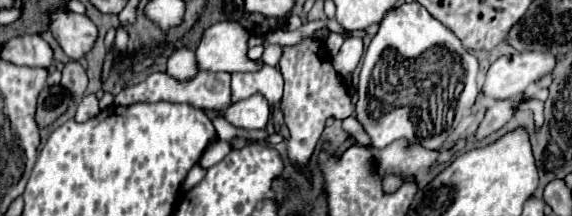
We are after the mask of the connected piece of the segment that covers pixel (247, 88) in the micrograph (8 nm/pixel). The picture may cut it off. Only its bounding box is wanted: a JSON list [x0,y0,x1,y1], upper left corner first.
[231,65,283,105]

